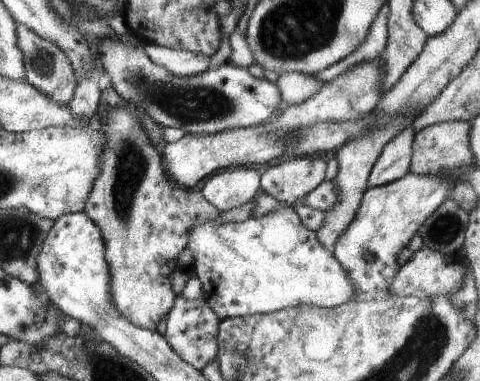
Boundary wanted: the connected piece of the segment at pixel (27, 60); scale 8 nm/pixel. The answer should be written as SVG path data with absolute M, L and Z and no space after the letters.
M18 25L16 33L17 42L24 54L25 80L38 89L40 93L47 95L54 103L59 106L66 106L74 97L78 81L68 58L60 51L59 47L42 39L27 27Z

